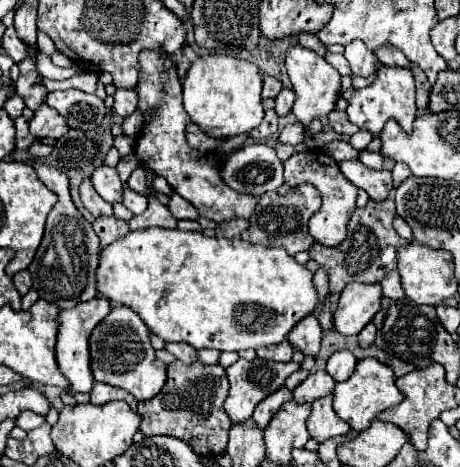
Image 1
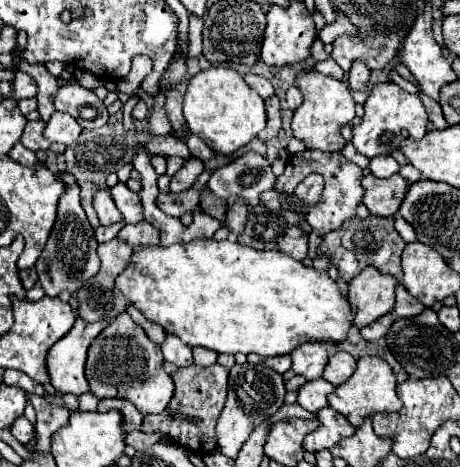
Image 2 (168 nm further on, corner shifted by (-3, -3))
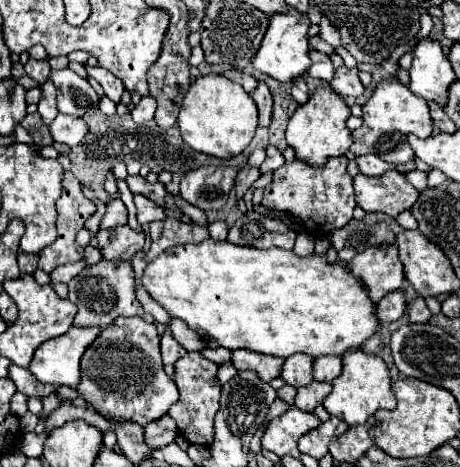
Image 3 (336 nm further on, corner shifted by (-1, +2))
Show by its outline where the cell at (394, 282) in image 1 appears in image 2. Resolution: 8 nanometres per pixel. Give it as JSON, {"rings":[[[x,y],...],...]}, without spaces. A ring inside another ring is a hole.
{"rings":[[[399,283],[397,285],[397,303],[395,303],[395,313],[403,319],[411,319],[417,317],[421,311],[425,309],[423,303],[419,303],[417,299],[413,299],[413,295],[409,295],[409,291]]]}

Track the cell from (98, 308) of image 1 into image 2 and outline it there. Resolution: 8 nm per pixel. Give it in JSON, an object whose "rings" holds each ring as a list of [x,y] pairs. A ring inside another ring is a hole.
{"rings":[[[77,317],[73,329],[49,349],[47,371],[55,391],[73,395],[89,391],[89,383],[85,379],[87,349],[105,327],[107,323],[85,323]]]}

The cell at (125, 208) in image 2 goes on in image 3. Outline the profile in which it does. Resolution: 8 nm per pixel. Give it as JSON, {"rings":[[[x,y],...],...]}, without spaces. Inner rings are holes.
{"rings":[[[133,194],[135,206],[137,206],[137,220],[141,226],[153,222],[153,220],[161,220],[165,218],[165,210],[161,206],[157,206],[155,202],[151,202],[149,198],[141,196],[141,194]]]}

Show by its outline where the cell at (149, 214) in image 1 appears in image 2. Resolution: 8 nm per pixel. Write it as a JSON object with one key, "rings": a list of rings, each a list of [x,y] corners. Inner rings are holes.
{"rings":[[[135,223],[135,225],[125,225],[119,233],[117,239],[129,243],[131,247],[145,247],[145,245],[159,245],[159,231],[147,223]]]}

